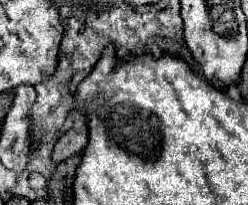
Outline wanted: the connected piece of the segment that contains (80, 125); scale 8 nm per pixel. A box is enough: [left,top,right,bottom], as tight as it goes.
[50,114,88,164]

